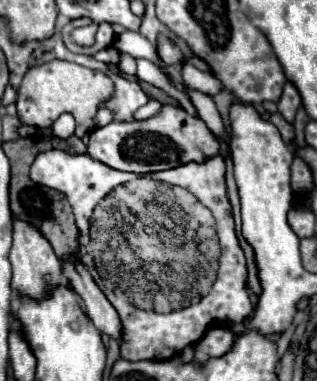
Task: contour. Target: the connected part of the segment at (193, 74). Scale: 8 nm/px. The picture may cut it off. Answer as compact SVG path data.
M184 64L182 66L182 80L184 80L184 84L188 88L200 90L200 92L204 92L208 96L216 96L222 90L220 80L216 76L212 76L210 72L208 74L206 72L200 72L192 64Z

